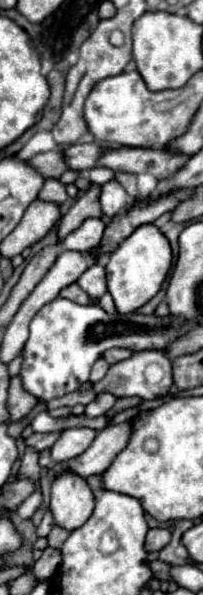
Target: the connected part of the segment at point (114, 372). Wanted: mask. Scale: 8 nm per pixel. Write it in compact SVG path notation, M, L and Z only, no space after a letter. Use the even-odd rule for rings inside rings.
M143 350L143 352L135 352L131 358L127 358L123 362L113 364L109 368L107 376L101 382L97 382L97 384L85 382L77 392L71 392L71 394L65 394L61 398L49 400L47 410L55 410L59 406L71 406L73 408L75 404L89 404L101 392L113 392L115 396L139 396L141 400L153 400L153 398L167 396L171 384L173 384L173 380L171 380L171 360L163 352Z

